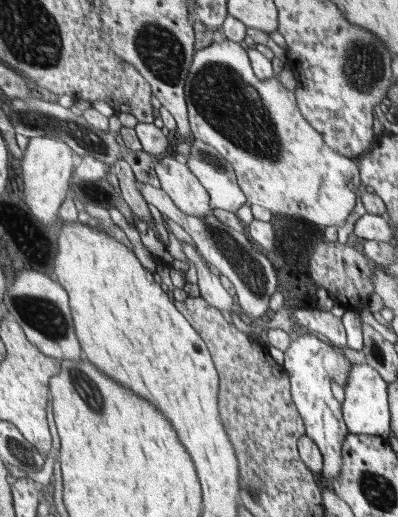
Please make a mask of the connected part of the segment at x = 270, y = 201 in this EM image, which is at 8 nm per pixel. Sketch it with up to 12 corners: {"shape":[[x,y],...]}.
{"shape":[[222,37],[196,51],[195,139],[250,205],[341,227],[357,164]]}

